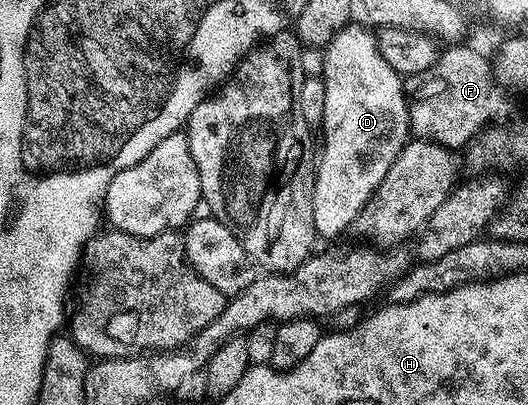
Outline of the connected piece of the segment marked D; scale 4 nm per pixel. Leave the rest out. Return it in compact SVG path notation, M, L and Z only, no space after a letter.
M351 22L324 49L325 65L319 69L319 75L325 81L323 98L323 118L319 125L319 151L315 156L313 174L313 217L315 230L322 241L333 240L344 228L348 229L357 216L365 209L367 202L387 170L399 158L411 136L409 126L409 102L403 83L403 77L387 64L387 58L381 52L378 37L368 32L368 27L360 28L357 22Z

